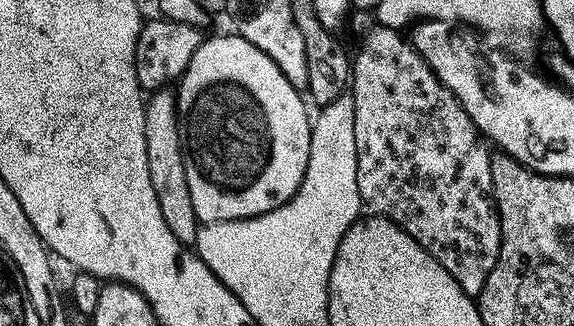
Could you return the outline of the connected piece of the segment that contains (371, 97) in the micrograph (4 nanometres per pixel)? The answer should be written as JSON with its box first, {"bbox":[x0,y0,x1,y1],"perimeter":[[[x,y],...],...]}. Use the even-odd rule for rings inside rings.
{"bbox":[352,27,502,299],"perimeter":[[[383,27],[375,28],[375,33],[362,45],[358,53],[358,61],[352,65],[352,96],[356,107],[356,155],[358,156],[358,182],[362,204],[371,214],[384,217],[394,222],[408,234],[422,249],[426,249],[441,265],[456,279],[456,283],[469,297],[477,299],[488,283],[488,275],[498,262],[502,250],[502,218],[498,216],[498,206],[494,203],[494,184],[492,183],[492,163],[490,162],[491,150],[486,150],[483,138],[472,123],[468,111],[452,95],[452,91],[445,89],[440,79],[430,70],[430,65],[416,51],[413,40],[403,35],[399,30]]]}

